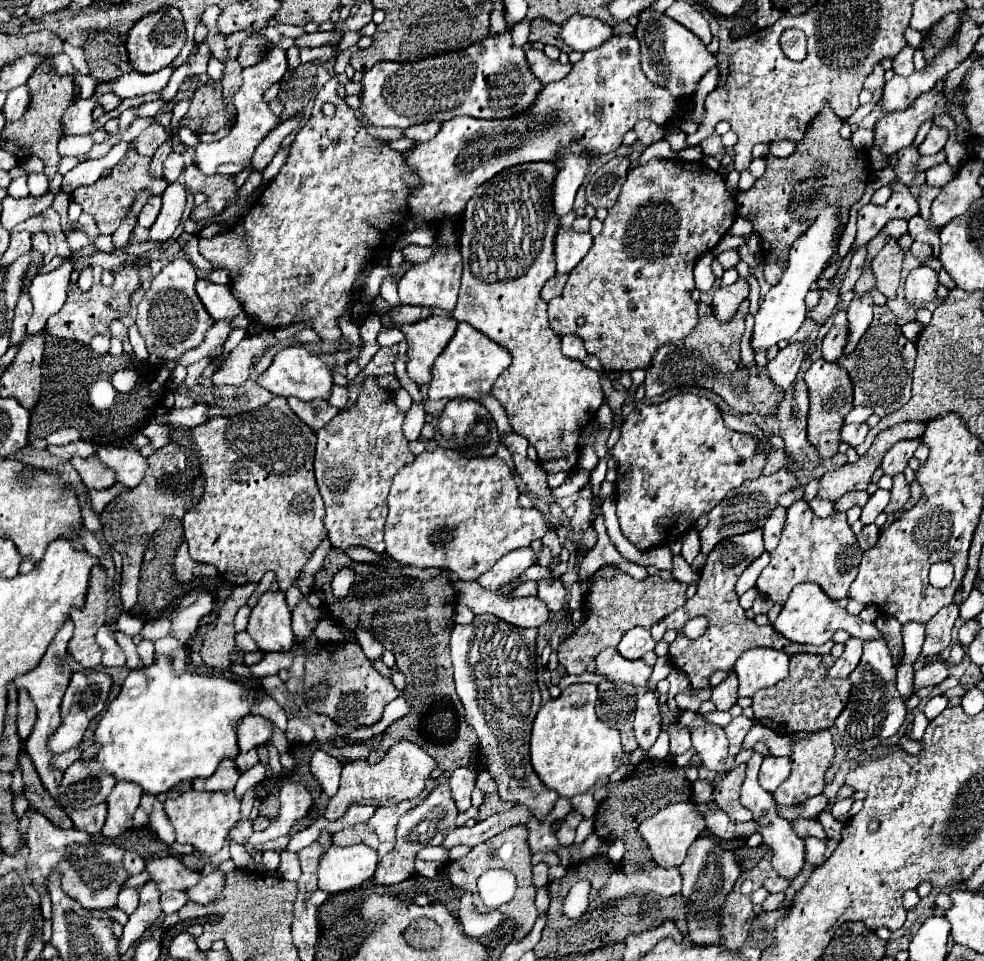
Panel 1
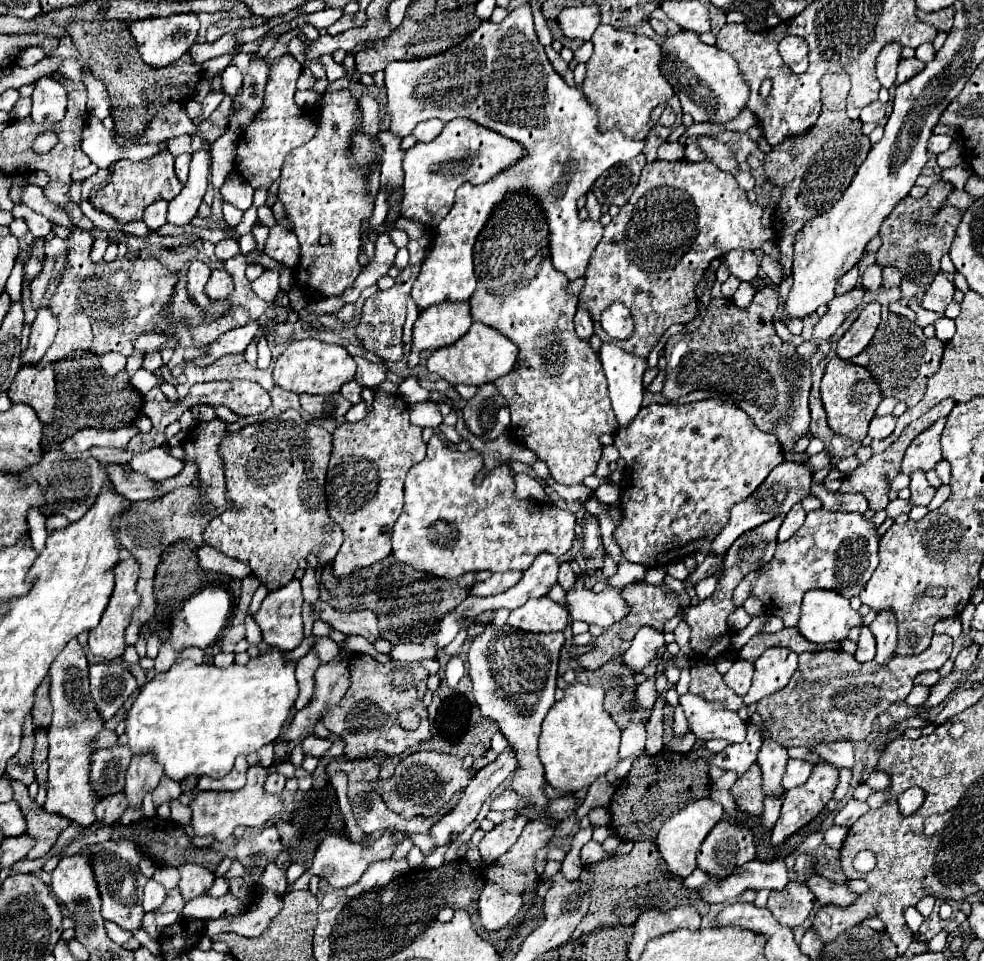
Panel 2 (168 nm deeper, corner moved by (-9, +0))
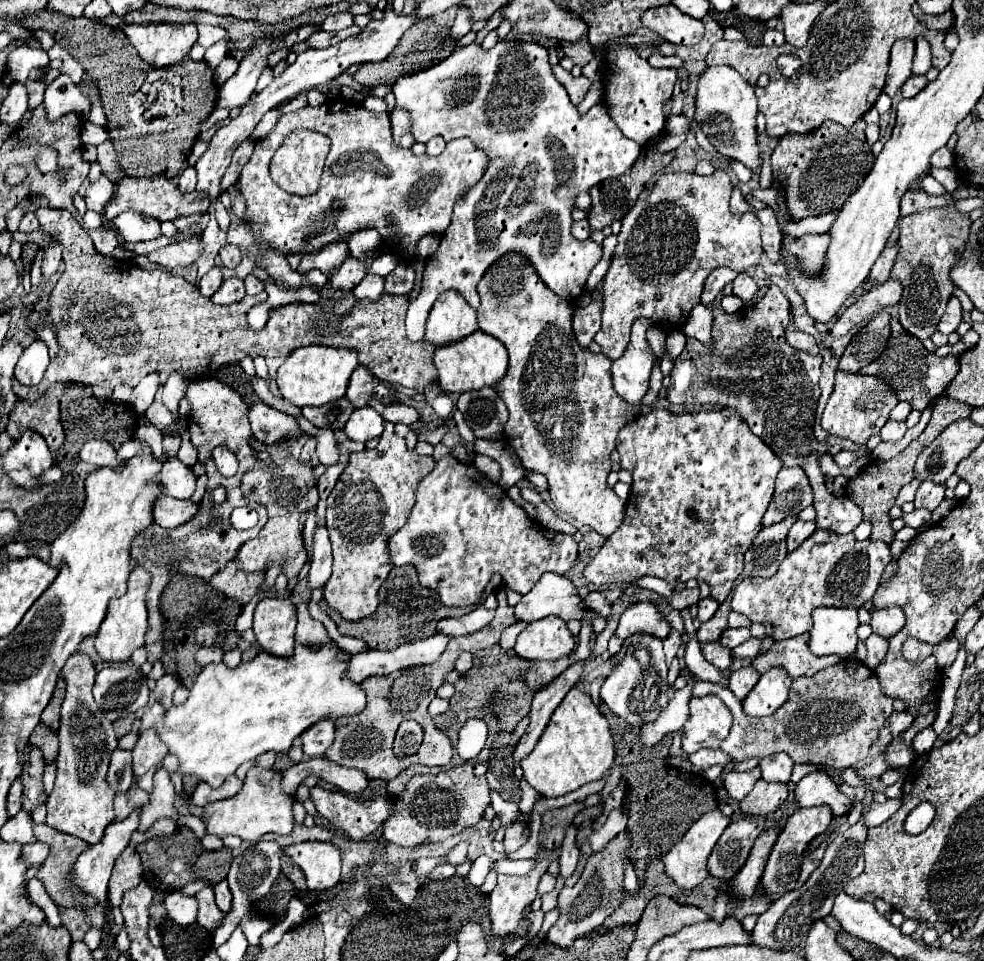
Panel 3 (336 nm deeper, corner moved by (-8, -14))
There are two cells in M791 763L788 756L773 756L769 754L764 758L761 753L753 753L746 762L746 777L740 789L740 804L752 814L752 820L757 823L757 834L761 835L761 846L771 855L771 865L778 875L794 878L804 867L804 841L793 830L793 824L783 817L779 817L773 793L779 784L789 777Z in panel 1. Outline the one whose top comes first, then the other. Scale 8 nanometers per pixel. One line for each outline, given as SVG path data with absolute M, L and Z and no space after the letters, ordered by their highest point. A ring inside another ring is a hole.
M753 753L746 762L746 777L740 789L740 804L752 814L752 820L757 823L757 834L761 835L761 846L766 848L771 855L771 865L778 875L794 878L799 875L804 867L804 841L793 830L793 824L783 817L779 817L776 810L776 802L773 794L765 791L758 783L758 773L764 756L761 753Z
M769 754L761 763L758 783L765 791L773 794L779 784L789 777L790 771L791 763L788 756L773 756Z

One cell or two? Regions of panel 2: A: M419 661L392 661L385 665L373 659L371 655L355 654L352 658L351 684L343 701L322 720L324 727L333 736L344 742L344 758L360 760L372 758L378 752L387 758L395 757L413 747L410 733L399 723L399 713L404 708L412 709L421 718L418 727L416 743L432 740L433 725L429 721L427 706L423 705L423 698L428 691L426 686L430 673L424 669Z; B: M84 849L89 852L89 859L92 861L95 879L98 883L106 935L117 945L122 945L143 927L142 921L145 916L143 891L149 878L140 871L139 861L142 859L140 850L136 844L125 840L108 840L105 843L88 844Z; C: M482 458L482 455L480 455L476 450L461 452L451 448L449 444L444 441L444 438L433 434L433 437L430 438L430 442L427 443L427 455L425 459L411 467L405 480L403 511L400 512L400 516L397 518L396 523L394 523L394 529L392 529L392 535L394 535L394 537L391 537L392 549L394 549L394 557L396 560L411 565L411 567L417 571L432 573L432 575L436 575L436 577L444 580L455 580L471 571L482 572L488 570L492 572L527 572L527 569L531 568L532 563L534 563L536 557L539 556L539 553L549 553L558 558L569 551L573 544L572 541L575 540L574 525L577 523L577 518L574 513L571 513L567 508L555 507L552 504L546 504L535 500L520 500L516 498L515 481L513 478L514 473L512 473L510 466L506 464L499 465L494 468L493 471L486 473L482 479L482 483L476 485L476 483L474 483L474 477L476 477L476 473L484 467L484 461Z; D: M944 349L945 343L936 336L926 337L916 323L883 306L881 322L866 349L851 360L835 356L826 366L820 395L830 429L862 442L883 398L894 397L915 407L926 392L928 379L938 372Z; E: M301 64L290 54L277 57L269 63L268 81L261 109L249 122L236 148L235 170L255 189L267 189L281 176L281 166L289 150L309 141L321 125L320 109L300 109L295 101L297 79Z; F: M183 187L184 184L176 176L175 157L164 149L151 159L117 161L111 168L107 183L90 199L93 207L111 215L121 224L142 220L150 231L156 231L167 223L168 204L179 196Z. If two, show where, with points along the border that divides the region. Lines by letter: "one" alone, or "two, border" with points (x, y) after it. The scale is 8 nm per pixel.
A: one
B: two, border (105, 921), (113, 920), (133, 933)
C: one
D: two, border (850, 362), (861, 365), (876, 380), (883, 397)
E: one
F: two, border (168, 202), (162, 199), (156, 200), (143, 211), (141, 219)

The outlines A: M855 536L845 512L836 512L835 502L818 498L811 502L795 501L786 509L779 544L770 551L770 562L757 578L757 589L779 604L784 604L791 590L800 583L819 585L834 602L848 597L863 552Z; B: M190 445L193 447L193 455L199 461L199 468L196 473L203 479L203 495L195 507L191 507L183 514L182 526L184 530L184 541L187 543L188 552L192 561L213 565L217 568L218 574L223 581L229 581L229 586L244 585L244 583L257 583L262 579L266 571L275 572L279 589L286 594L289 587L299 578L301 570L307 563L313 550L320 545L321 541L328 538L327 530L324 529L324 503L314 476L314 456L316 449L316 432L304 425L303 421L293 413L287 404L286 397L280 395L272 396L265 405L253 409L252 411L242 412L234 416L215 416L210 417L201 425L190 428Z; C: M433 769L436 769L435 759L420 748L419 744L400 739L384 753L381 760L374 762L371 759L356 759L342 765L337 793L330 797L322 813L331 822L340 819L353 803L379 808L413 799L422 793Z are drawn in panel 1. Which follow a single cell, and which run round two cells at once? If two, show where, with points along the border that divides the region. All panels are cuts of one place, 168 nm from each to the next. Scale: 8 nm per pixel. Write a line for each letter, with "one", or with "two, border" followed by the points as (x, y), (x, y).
A: two, border (808, 502), (807, 504), (810, 509), (819, 517), (829, 516), (836, 512)
B: one
C: one

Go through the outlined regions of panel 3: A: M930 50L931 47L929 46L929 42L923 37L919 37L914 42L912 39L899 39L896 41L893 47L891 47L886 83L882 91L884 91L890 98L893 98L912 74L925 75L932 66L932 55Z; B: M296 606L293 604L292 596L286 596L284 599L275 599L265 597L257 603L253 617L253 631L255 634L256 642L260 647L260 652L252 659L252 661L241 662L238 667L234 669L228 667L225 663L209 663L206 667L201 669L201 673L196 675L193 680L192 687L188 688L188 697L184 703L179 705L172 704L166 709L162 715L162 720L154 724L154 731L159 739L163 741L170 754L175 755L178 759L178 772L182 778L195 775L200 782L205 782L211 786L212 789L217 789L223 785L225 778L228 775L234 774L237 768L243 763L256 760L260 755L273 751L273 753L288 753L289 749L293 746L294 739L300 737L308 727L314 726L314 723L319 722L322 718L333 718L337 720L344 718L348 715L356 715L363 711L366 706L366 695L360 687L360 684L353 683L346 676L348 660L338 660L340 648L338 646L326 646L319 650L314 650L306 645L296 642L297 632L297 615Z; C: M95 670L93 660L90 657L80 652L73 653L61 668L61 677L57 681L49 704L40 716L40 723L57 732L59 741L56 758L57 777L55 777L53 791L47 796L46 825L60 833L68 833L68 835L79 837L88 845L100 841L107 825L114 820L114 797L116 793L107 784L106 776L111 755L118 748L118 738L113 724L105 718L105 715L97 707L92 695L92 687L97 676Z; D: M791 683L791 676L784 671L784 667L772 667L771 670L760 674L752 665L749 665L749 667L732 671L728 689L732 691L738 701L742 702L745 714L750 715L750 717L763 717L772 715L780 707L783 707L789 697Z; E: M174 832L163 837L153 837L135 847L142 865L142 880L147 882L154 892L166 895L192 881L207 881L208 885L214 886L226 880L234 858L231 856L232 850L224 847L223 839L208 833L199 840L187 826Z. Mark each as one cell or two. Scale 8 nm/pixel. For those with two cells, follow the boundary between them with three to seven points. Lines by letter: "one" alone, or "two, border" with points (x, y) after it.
A: two, border (914, 42), (915, 52), (911, 62), (912, 73)
B: two, border (295, 641), (293, 652), (287, 658), (261, 650)
C: two, border (61, 676), (65, 683), (65, 692), (59, 708), (58, 729), (55, 731)
D: two, border (761, 674), (752, 688), (741, 701)
E: two, border (199, 840), (199, 843), (208, 850), (218, 850), (223, 845)

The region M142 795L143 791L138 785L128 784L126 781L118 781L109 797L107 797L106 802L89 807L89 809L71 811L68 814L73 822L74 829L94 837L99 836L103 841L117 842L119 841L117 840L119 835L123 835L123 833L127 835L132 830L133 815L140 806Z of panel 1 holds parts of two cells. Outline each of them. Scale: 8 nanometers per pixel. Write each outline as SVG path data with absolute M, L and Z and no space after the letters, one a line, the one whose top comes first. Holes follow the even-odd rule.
M118 781L107 797L107 818L100 831L103 841L117 842L117 837L132 830L133 815L140 806L142 789L138 785Z
M100 803L100 805L85 810L71 811L68 814L73 822L74 829L97 837L107 818L107 803Z

